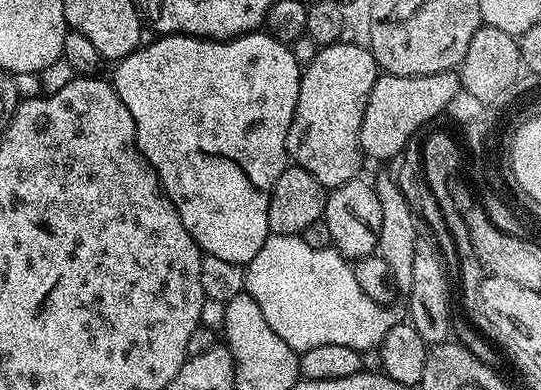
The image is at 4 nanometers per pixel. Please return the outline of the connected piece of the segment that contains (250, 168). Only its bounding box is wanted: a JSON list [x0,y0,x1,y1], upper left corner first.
[112,32,303,267]

